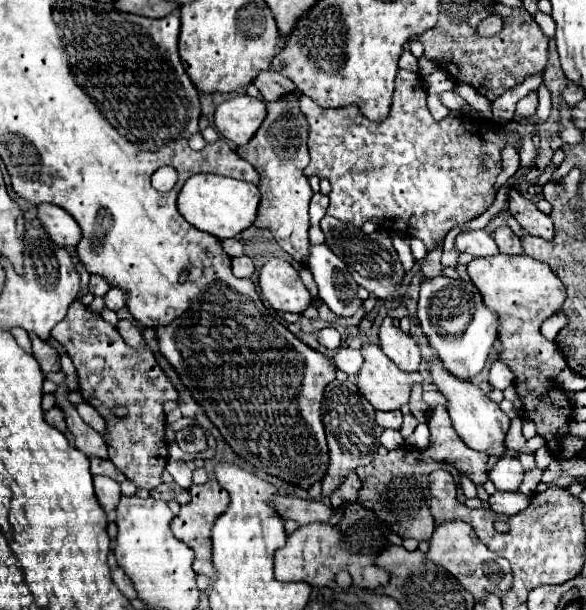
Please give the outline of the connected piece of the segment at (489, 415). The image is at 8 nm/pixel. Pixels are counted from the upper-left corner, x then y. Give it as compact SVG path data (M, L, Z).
M438 357L430 359L428 365L430 365L428 371L432 375L432 383L446 397L446 409L450 413L452 425L454 425L456 433L464 439L464 443L476 451L488 451L490 455L502 455L504 453L504 437L508 433L510 419L500 411L498 403L490 401L490 397L476 383L454 377L448 369L444 369L444 365Z

